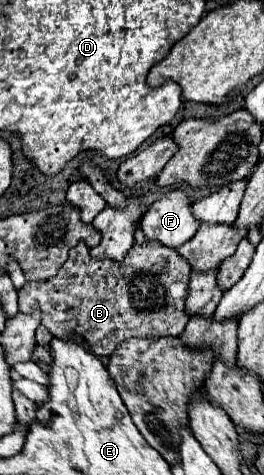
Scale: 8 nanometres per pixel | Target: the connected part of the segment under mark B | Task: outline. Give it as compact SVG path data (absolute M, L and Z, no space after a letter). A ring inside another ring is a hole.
M79 241L69 251L69 259L59 267L57 275L47 281L27 281L19 291L19 309L29 313L33 307L41 309L43 325L55 337L83 335L91 351L99 357L111 355L115 347L129 337L157 337L157 335L181 335L189 313L185 309L187 287L189 287L189 263L177 253L177 249L165 247L159 241L147 241L143 245L131 247L123 261L107 259L101 261L89 253L85 241Z

